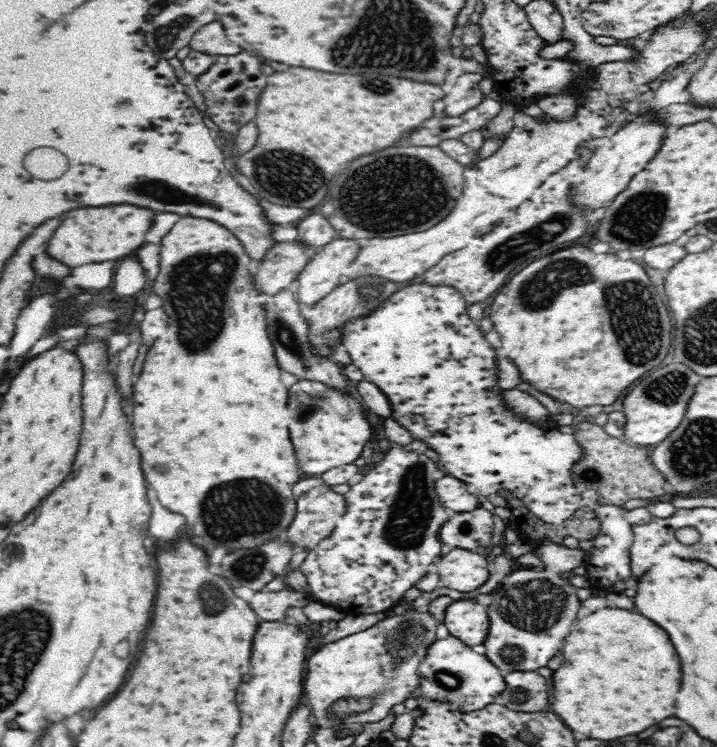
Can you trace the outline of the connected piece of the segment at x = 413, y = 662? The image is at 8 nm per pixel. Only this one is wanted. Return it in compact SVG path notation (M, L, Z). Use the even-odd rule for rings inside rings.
M425 609L406 612L400 616L385 617L366 630L324 645L322 650L307 658L304 692L311 707L313 726L316 726L316 730L332 729L342 723L378 722L389 716L390 707L404 702L420 684L419 664L428 646L437 639L436 626Z

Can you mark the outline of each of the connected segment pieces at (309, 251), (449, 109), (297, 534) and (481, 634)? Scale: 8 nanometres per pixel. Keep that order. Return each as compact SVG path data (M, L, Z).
M296 239L292 242L277 242L262 262L253 265L254 283L263 298L288 289L299 295L298 276L318 249Z
M490 63L477 64L483 66L482 72L464 72L460 75L442 102L446 105L445 112L450 116L460 116L475 108L481 99L479 84L482 80L493 80L494 67Z
M329 486L314 488L296 500L296 514L287 530L288 539L297 550L304 547L312 550L336 528L344 512L344 496L335 494Z
M472 599L452 601L444 611L443 624L449 634L465 642L468 646L483 644L490 619L482 604Z

